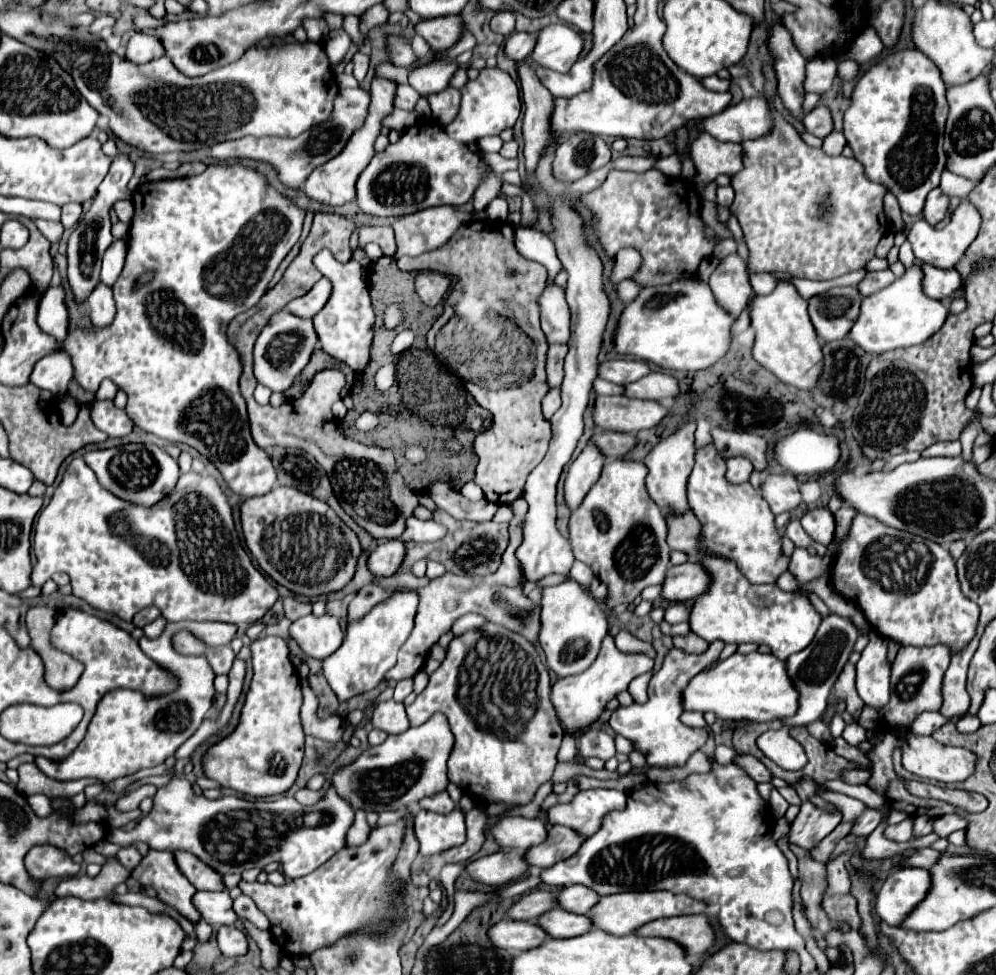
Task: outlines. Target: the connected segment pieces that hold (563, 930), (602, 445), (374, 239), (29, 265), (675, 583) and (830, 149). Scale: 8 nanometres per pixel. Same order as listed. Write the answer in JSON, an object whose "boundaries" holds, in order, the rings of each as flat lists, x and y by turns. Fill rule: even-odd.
{"boundaries":[[[551,909,549,913,543,913,535,921,549,937,553,939,563,939,563,937,577,937,583,935,591,929,589,917,585,915,575,915,575,913,565,913,563,909]],[[603,431,603,433,595,433,589,439,597,449,601,449,601,453,609,459,613,457,623,457,629,449,633,449,635,445,635,437,627,435,627,433,615,433,615,431]],[[361,226,358,229,359,241,361,245,368,243,378,244,384,255,393,256,397,251,395,237,393,237,394,231,389,226]],[[17,217,17,219,23,219,23,225,29,229,31,237,23,249,1,251,1,279,11,269,23,267,31,275,33,293,43,294,49,287,53,273,53,257,49,253,51,243,41,235,41,231,35,227,35,223,29,217]],[[691,561,669,567,665,573,665,581,661,585,661,599,669,603,691,603,693,597,701,595,709,585,709,575,701,565]],[[831,131,825,139,823,139,823,151,827,153,827,155,839,155,841,151,843,151,843,147,845,147,845,137,843,137,843,133,841,131]]]}

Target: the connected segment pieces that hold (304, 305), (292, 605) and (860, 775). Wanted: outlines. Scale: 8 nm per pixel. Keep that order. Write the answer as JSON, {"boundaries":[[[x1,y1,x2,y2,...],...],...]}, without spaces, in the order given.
{"boundaries":[[[323,277,309,293,293,299,285,309,297,317,311,319,325,305,325,301,329,299,329,293,331,293,331,283,329,283,329,279]],[[285,597,283,599,283,611,285,611,285,617,289,621,295,621,297,617,303,617,303,615,309,615,311,613,311,601,309,599,297,599,297,597]],[[845,769,843,773,841,773,841,779,845,781,845,783,851,783,851,785,865,785,871,777,871,772,865,769]]]}

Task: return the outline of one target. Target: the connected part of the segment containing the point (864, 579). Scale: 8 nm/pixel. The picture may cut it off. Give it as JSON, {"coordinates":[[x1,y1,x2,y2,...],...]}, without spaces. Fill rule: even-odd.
{"coordinates":[[855,515,849,535,841,545,841,553,835,561,831,573,833,587,841,597,851,603,857,603,865,619,887,639,895,639,901,645,937,645,947,643,953,653,965,647,975,635,979,607,969,601,959,587,957,569,951,553,933,541,925,541,923,547,917,547,917,539,907,535,907,531,897,531,893,527,881,525,865,515]]}

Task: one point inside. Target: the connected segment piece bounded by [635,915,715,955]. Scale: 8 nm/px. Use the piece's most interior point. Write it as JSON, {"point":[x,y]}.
{"point":[693,932]}

